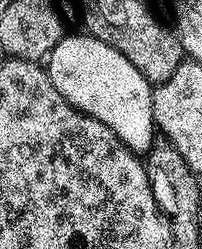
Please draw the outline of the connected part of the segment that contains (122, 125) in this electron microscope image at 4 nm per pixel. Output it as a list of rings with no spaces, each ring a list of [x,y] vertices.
[[[65,34],[46,57],[48,77],[54,82],[54,90],[79,112],[110,126],[129,150],[146,154],[158,136],[152,109],[153,85],[113,44],[87,34],[79,35]]]

